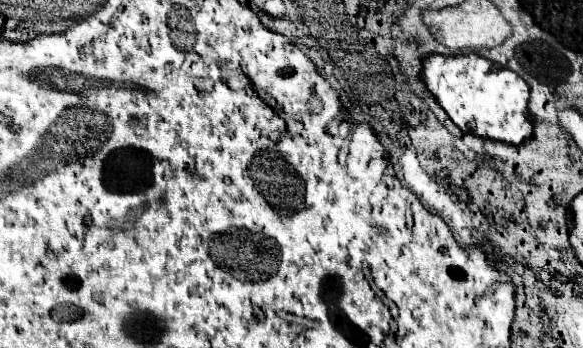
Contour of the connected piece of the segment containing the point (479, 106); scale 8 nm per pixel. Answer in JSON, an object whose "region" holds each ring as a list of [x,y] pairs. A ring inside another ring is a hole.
{"region":[[[435,53],[425,57],[419,77],[423,79],[425,87],[435,95],[441,109],[451,117],[453,123],[457,123],[461,131],[513,145],[519,145],[521,141],[531,137],[533,125],[529,119],[525,119],[529,87],[511,69],[505,69],[499,63],[491,63],[489,59],[477,53],[469,55]]]}

